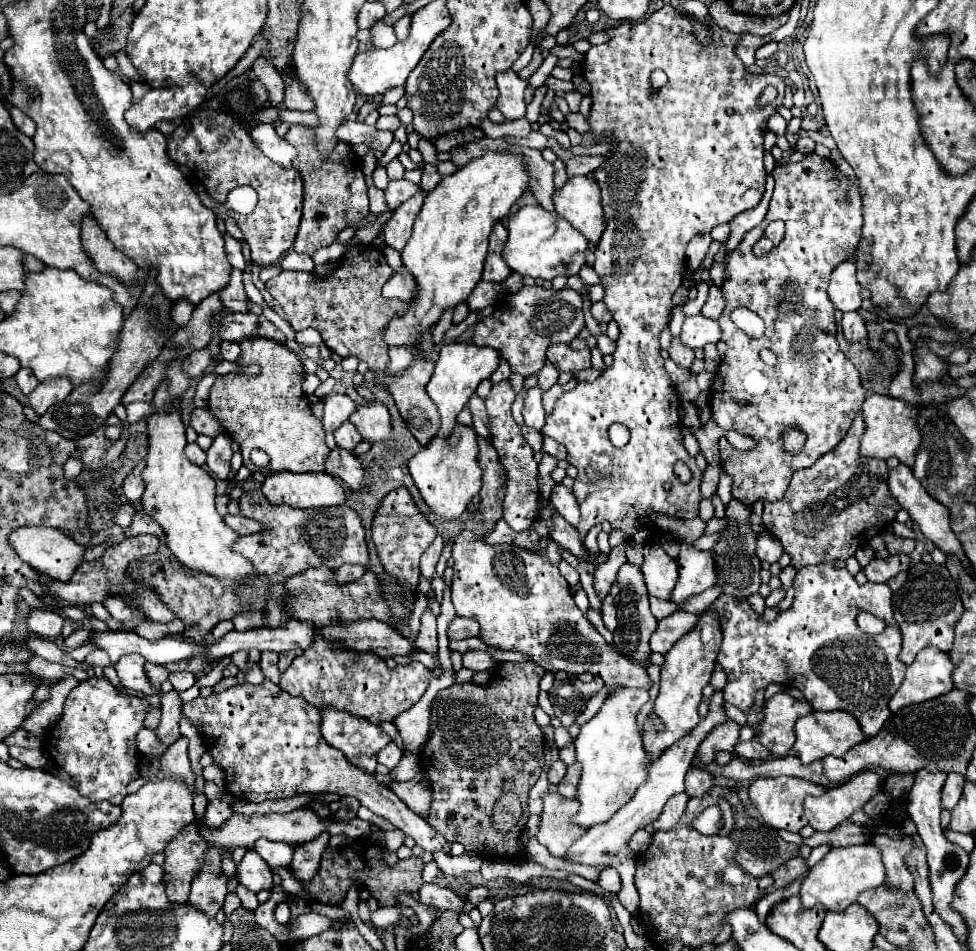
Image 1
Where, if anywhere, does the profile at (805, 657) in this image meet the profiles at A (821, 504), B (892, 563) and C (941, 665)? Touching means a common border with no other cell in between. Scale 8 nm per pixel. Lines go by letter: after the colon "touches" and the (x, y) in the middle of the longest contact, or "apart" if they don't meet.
A: touches (820, 564)
B: touches (877, 582)
C: touches (896, 689)

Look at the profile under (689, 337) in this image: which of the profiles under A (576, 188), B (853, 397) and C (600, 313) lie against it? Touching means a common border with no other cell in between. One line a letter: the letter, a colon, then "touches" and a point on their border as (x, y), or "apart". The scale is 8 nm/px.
A: apart
B: touches (720, 328)
C: apart

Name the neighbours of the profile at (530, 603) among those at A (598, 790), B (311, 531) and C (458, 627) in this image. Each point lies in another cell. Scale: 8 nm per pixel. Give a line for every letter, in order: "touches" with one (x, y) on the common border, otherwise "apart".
A: touches (634, 687)
B: apart
C: touches (473, 619)

